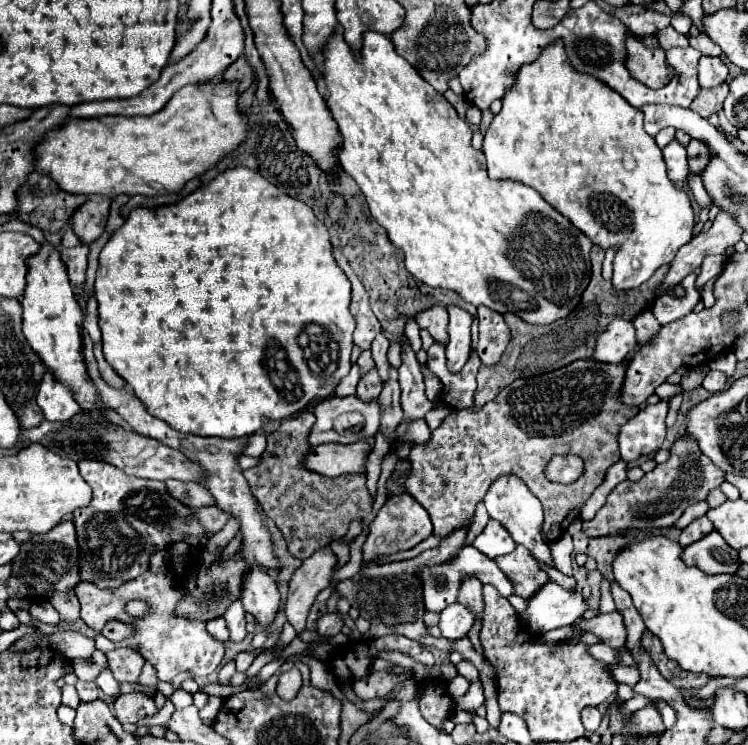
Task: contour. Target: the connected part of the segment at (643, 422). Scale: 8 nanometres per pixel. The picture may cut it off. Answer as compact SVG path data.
M660 401L638 411L620 431L620 455L624 461L634 461L642 455L652 455L662 447L666 437L668 403Z

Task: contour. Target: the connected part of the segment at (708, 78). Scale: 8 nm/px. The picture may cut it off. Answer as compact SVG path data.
M700 57L698 83L700 87L718 87L728 79L728 67L720 57Z

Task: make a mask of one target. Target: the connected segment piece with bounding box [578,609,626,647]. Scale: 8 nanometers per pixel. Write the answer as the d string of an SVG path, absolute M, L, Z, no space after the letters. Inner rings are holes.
M616 609L612 613L604 613L604 615L598 615L590 621L586 619L580 619L578 621L582 625L584 631L590 631L598 637L602 637L602 641L610 647L624 647L626 643L626 629L624 629L624 617L622 613Z

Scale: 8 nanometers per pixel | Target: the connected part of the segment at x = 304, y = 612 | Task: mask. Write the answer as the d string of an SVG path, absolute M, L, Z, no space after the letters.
M322 547L312 557L304 559L292 575L290 593L286 599L286 617L298 635L306 629L306 617L316 601L316 595L330 585L336 565L338 559L334 551L330 547Z

